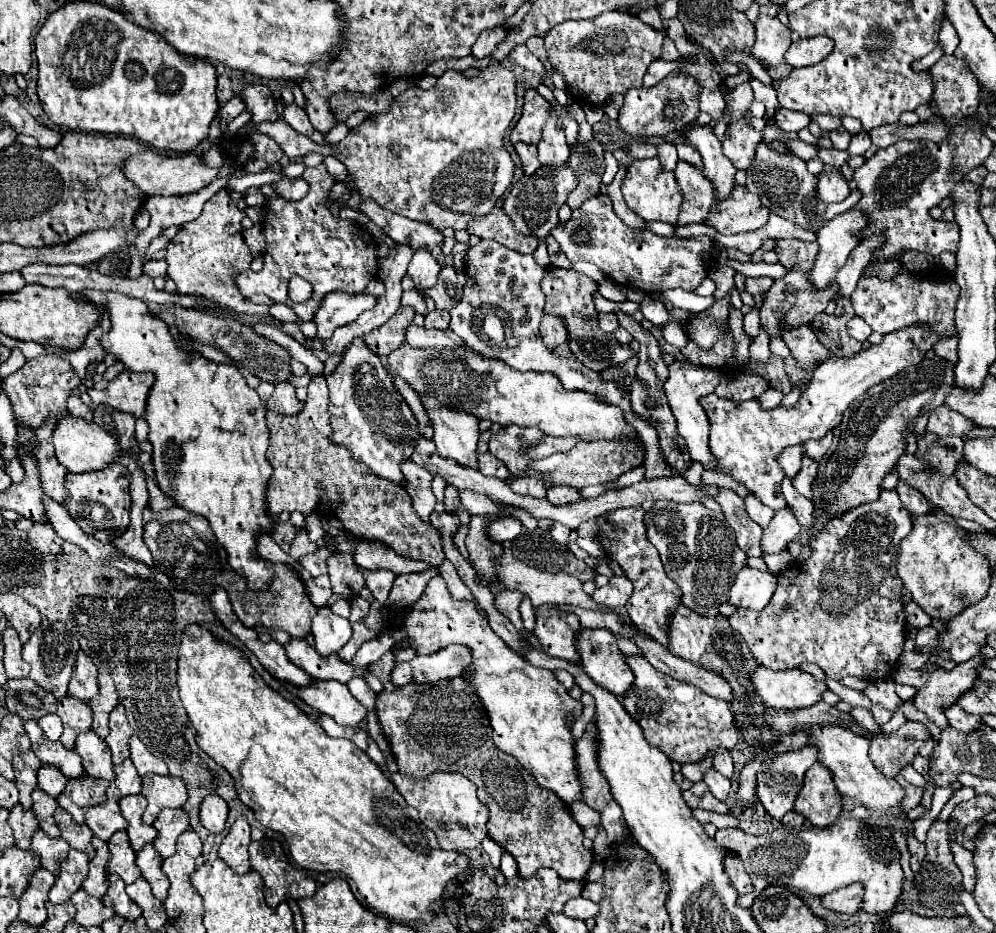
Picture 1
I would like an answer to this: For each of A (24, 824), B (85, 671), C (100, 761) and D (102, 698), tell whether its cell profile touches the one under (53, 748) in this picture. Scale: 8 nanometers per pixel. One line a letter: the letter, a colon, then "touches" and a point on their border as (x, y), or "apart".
A: apart
B: apart
C: touches (81, 759)
D: apart

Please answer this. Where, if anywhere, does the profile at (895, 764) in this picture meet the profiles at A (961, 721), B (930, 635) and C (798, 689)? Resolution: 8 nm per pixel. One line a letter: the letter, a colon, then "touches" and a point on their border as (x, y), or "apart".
A: apart
B: apart
C: apart

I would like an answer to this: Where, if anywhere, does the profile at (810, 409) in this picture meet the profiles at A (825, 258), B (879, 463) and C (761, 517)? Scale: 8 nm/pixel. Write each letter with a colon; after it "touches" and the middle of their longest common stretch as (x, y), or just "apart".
A: apart
B: touches (875, 385)
C: touches (760, 501)

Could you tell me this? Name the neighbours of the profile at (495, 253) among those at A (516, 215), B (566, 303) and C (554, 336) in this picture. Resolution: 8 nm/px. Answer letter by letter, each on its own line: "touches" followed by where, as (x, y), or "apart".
A: apart
B: touches (542, 292)
C: touches (541, 337)

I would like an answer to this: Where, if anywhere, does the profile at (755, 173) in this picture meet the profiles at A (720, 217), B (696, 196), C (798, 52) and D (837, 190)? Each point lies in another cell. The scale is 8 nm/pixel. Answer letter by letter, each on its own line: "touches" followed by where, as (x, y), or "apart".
A: touches (759, 198)
B: apart
C: apart
D: touches (817, 193)

